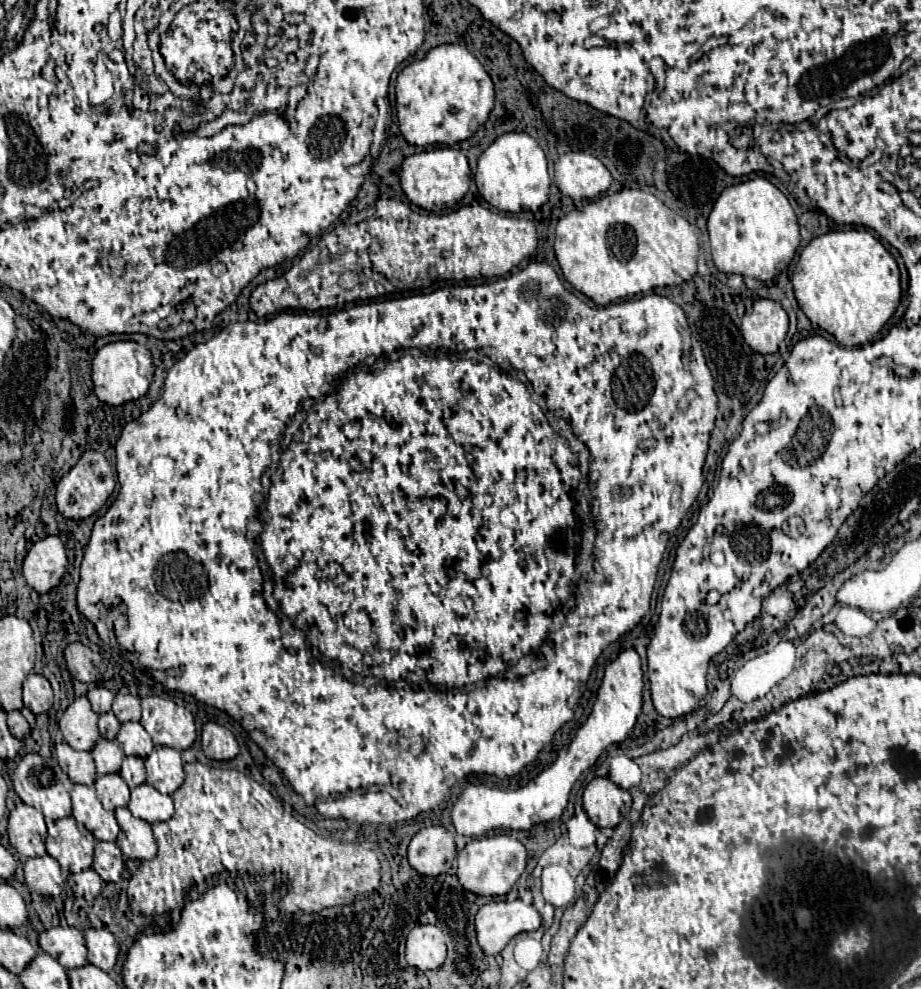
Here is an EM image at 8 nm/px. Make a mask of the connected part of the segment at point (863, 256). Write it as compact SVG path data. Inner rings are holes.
M865 228L827 232L827 234L813 238L799 254L795 272L791 276L791 284L793 284L795 298L797 298L803 314L813 324L817 324L825 332L833 334L835 340L843 346L857 346L857 344L869 342L883 328L883 324L891 318L891 314L895 312L899 298L901 298L899 268L897 268L895 258Z

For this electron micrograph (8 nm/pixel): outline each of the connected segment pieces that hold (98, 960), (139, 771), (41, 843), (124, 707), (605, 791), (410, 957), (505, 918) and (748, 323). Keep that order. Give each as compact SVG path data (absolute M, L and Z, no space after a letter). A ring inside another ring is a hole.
M95 928L85 930L85 946L87 946L87 960L93 966L105 972L109 972L115 966L119 946L111 932L95 930Z
M125 756L119 774L125 778L129 788L135 788L145 782L145 766L139 756Z
M19 802L15 810L9 814L9 826L7 826L9 842L21 856L41 856L45 854L45 820L39 810L33 806L27 806Z
M117 694L115 700L113 700L113 714L119 718L119 722L139 720L141 718L139 696L133 696L133 694Z
M593 778L583 792L583 808L595 826L615 828L631 808L631 794L609 778Z
M415 926L407 936L405 958L419 970L435 970L445 962L445 936L437 926Z
M493 900L481 906L475 916L477 940L483 952L491 956L497 956L519 932L531 932L539 926L541 914L521 900Z
M755 300L741 322L741 334L751 350L759 354L773 354L785 339L789 318L779 302Z

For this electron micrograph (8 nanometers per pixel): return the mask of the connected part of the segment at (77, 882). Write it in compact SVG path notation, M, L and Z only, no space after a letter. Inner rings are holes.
M93 868L77 874L67 874L67 884L75 892L75 896L83 896L85 900L93 900L101 892L101 882L101 876Z

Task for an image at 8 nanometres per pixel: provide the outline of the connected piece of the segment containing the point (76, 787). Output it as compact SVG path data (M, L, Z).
M73 784L73 818L83 824L97 840L113 842L119 834L119 824L111 810L105 810L99 802L95 788L85 784Z

